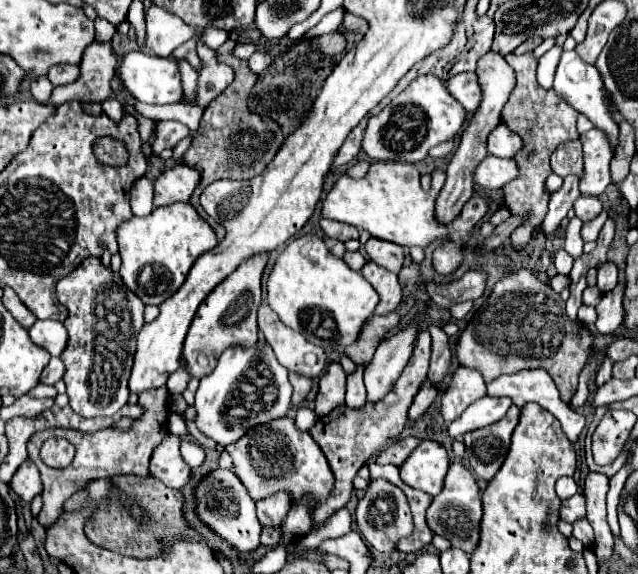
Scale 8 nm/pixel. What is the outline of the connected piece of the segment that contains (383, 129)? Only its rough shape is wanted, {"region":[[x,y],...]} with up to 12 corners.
{"region":[[419,76],[377,116],[361,148],[419,162],[451,140],[465,110]]}

